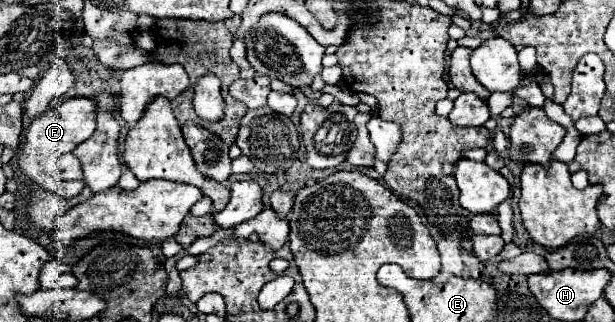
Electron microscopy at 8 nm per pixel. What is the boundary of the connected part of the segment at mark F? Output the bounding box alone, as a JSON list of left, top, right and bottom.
[19,96,95,198]

